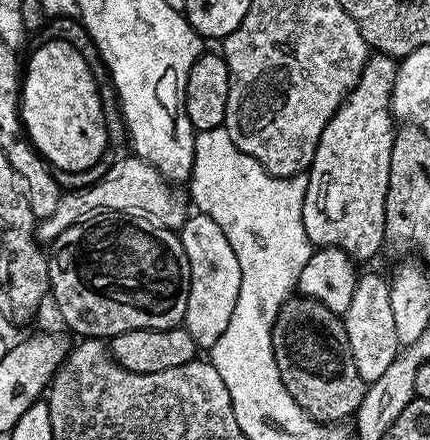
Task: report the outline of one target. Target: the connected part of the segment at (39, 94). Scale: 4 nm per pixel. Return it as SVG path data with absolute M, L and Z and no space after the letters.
M48 40L26 60L22 80L26 87L22 92L20 114L28 138L36 145L37 152L52 168L86 170L86 166L92 166L92 160L100 156L100 144L104 144L104 128L100 128L100 104L96 104L96 87L90 66L86 66L84 52L64 40Z

